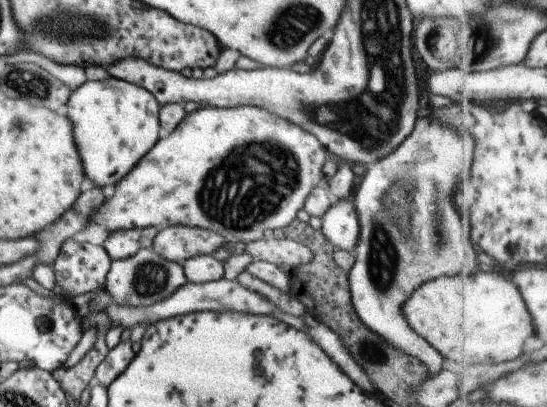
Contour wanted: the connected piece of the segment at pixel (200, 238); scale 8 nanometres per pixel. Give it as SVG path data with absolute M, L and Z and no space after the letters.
M169 226L159 230L150 244L165 260L180 263L197 255L209 255L225 242L216 232L189 226Z

